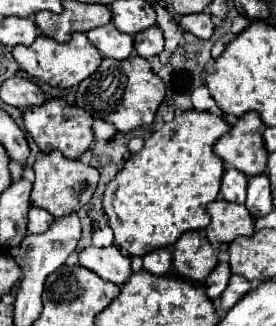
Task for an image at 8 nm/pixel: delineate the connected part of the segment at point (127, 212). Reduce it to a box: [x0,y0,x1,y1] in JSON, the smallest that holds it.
[104,111,230,255]

